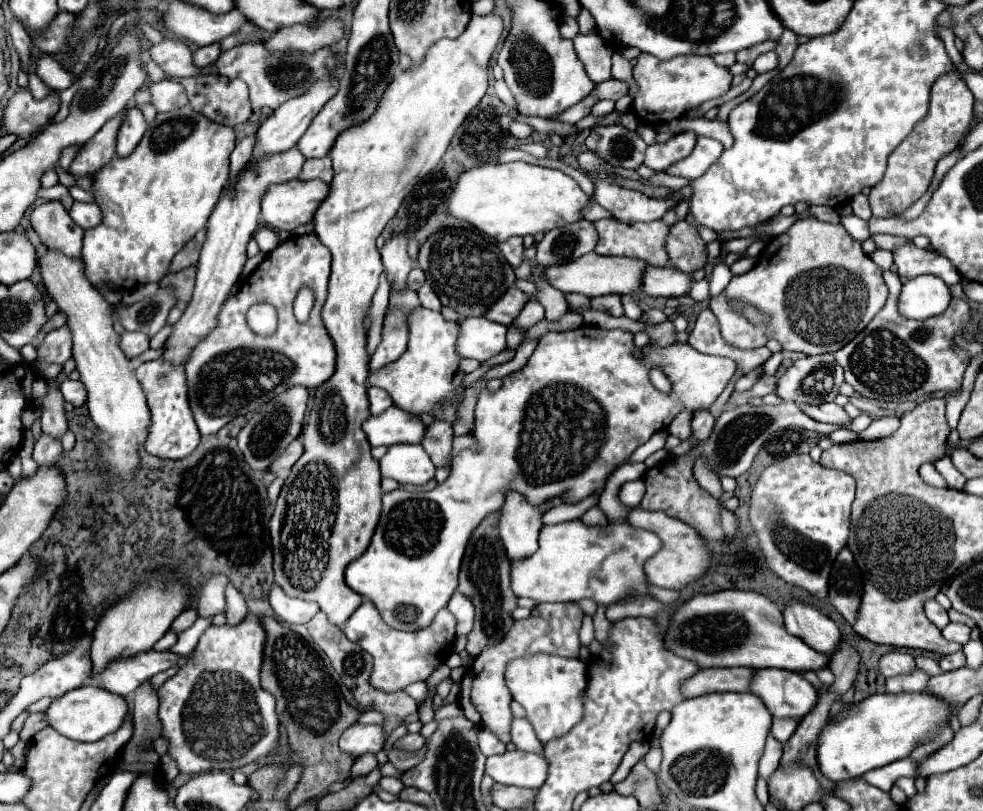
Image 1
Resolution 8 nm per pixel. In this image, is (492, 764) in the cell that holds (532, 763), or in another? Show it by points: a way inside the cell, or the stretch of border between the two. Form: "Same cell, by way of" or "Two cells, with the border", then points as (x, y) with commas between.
Same cell, by way of (512, 768)

